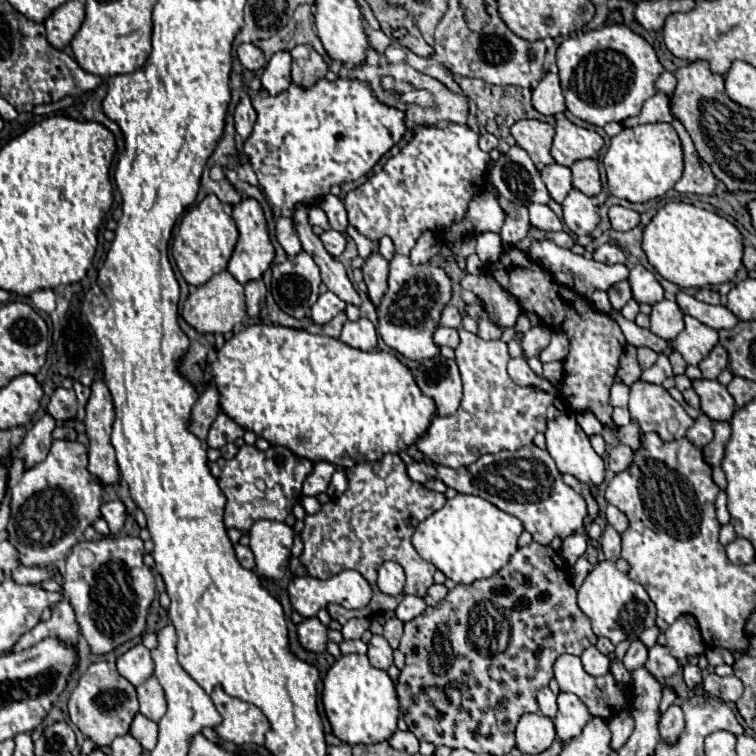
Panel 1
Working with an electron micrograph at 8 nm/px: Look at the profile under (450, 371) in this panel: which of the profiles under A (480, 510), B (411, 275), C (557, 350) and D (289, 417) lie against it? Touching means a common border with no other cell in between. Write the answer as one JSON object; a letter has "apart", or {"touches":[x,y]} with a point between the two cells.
{"A":"apart","B":{"touches":[429,357]},"C":"apart","D":{"touches":[422,391]}}

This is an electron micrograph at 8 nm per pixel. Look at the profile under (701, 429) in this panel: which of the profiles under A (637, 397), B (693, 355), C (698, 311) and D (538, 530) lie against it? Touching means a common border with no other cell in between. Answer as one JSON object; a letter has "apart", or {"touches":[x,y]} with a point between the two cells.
{"A":{"touches":[688,428]},"B":"apart","C":"apart","D":"apart"}

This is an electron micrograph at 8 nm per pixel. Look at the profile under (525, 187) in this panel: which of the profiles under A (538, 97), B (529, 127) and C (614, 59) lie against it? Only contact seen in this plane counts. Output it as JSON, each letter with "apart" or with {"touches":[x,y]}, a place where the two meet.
{"A":"apart","B":{"touches":[528,155]},"C":"apart"}

